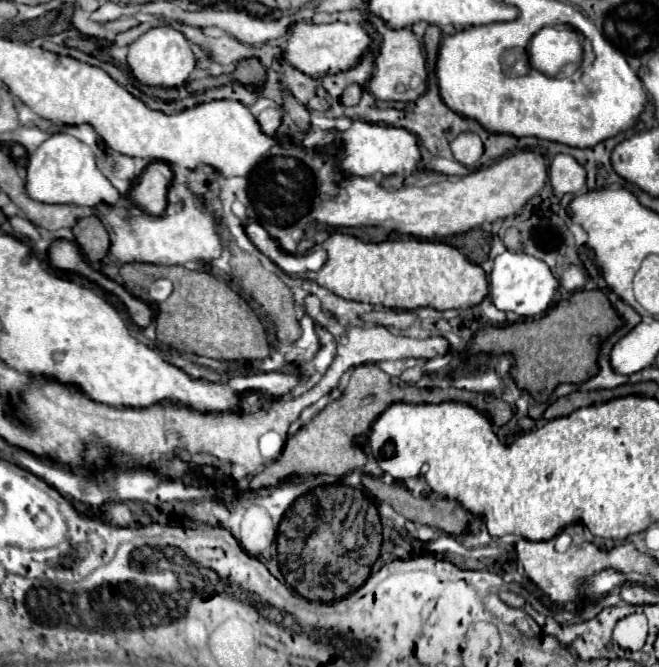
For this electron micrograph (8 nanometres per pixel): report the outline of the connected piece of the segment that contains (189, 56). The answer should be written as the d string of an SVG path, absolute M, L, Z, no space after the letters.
M164 25L146 31L128 47L128 67L141 84L178 89L190 81L196 69L196 57L190 47L190 41L180 31Z

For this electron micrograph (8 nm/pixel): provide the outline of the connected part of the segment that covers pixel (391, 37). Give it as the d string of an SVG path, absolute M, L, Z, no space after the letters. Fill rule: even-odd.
M372 19L374 27L382 35L382 45L380 45L380 55L376 59L376 71L374 77L370 79L370 93L376 99L384 101L416 101L420 95L428 91L426 79L428 79L428 69L426 69L426 57L422 53L420 39L414 35L412 29L390 29L382 19ZM398 85L404 85L406 93L398 93Z

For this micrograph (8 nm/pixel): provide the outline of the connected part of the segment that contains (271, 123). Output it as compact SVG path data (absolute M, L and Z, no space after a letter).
M264 109L260 115L258 115L258 123L260 123L260 129L264 129L264 133L276 133L278 125L282 123L284 119L284 111L278 111L278 109Z

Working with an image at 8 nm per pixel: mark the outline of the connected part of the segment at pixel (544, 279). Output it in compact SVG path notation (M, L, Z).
M506 251L496 257L494 269L490 273L490 297L492 303L500 311L512 311L522 317L534 317L550 309L552 299L558 291L560 283L550 271L550 267L532 255L526 253L516 253L516 251Z

